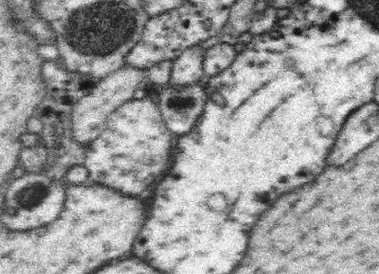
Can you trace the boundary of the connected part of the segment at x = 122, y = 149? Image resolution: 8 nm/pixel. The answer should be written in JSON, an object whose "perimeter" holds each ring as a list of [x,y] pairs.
{"perimeter":[[[149,96],[119,106],[107,116],[105,129],[90,143],[85,162],[98,187],[118,195],[138,196],[170,167],[174,134],[168,130],[159,106]]]}

